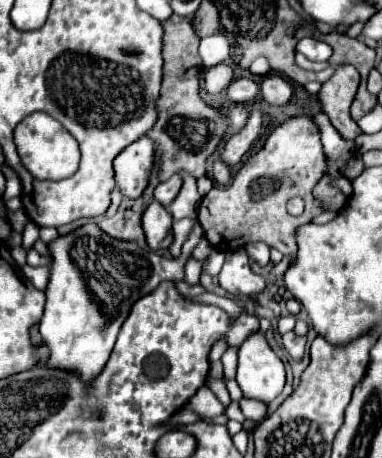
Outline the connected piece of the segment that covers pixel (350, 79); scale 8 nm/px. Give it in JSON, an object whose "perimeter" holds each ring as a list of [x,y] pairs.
{"perimeter":[[[338,66],[330,80],[326,80],[318,92],[320,106],[330,118],[332,126],[340,132],[344,140],[356,140],[362,130],[350,116],[350,104],[358,90],[360,74],[354,66]]]}

